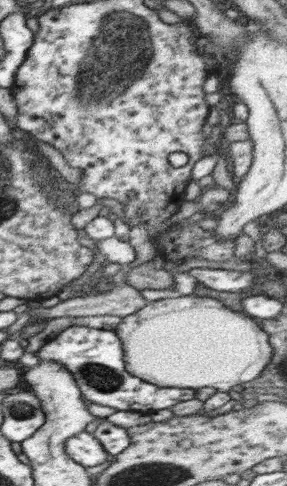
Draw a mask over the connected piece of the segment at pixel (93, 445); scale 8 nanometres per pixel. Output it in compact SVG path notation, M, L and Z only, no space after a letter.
M84 430L83 433L72 437L66 441L66 454L76 464L82 465L84 468L96 467L108 459L108 452L102 448L100 442L96 440L92 434Z

